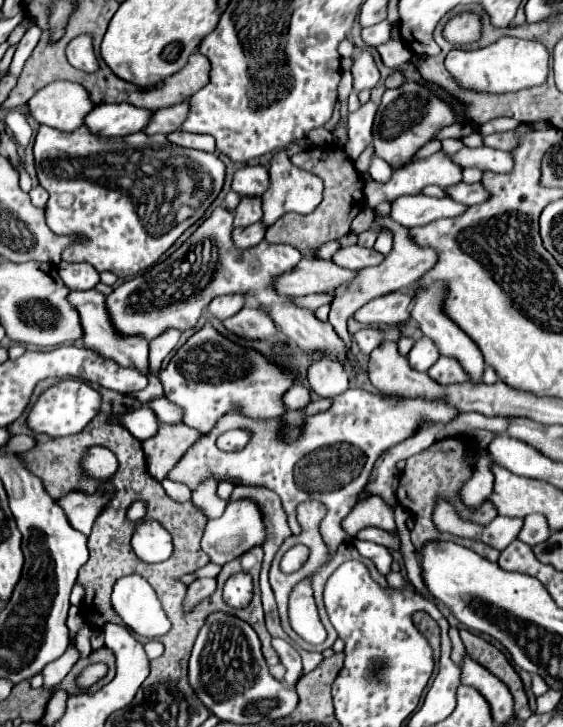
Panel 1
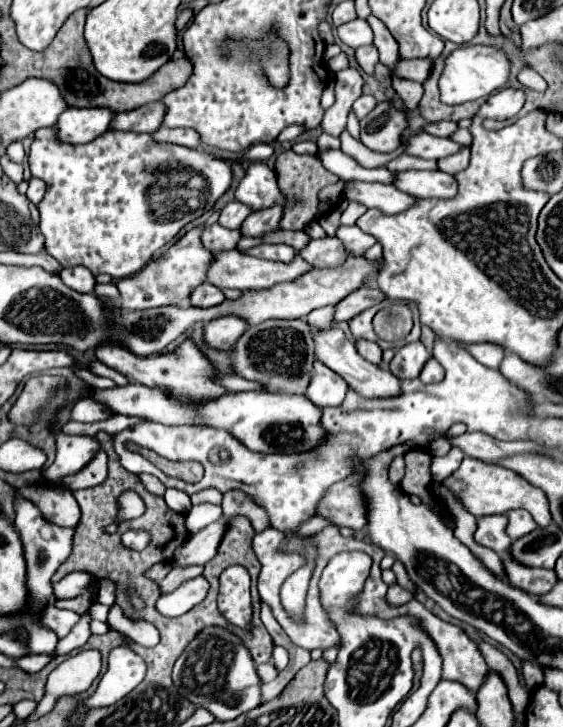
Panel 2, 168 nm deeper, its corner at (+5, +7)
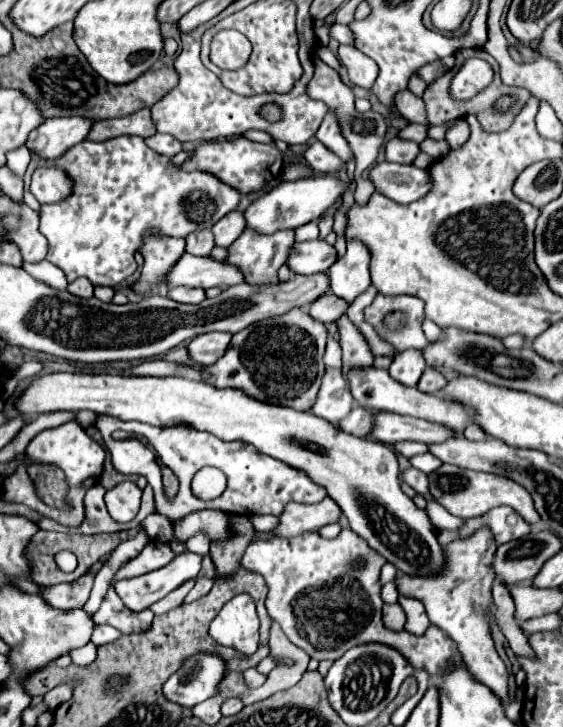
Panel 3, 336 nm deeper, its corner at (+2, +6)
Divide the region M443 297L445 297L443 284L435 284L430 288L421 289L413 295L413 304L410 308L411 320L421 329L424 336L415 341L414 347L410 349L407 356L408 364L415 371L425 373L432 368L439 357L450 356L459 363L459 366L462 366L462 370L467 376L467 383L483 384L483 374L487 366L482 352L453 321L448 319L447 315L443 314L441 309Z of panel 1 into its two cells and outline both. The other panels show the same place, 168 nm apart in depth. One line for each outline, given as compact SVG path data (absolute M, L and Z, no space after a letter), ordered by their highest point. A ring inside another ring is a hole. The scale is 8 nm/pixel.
M435 284L430 288L421 289L413 295L413 304L410 308L412 323L421 329L424 336L432 340L439 355L450 356L459 363L459 366L462 366L462 370L465 371L467 376L467 383L483 384L483 374L487 366L482 352L453 321L448 319L447 315L443 314L441 309L443 297L445 297L445 286L443 284Z
M422 336L415 341L413 346L410 349L410 353L408 353L407 361L410 364L410 368L415 371L421 373L427 372L438 361L438 358L441 357L438 349L433 345L432 340L426 336Z

